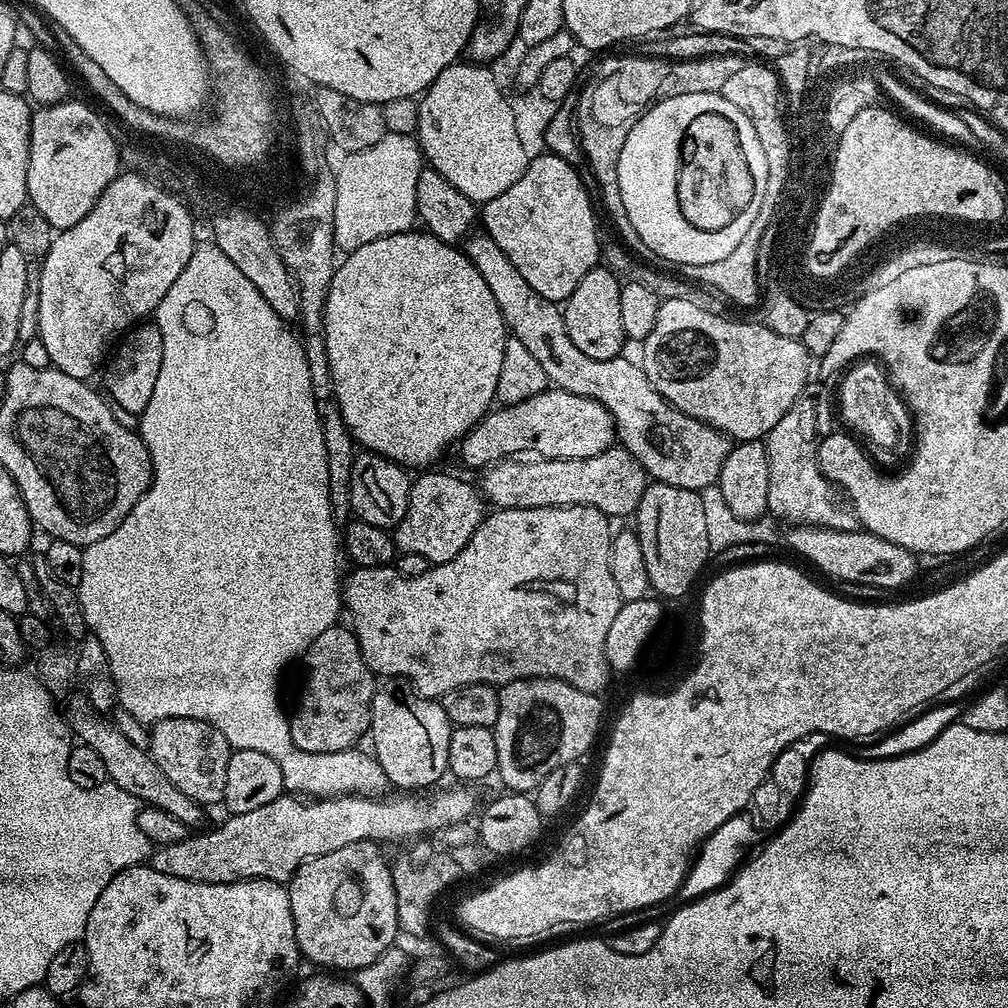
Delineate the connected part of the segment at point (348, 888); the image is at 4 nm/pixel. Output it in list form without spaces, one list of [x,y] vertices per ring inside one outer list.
[[[363,840],[342,846],[342,850],[330,850],[330,854],[322,854],[301,864],[292,879],[287,881],[290,914],[294,914],[294,934],[305,961],[313,960],[321,964],[324,970],[341,968],[344,971],[341,973],[353,974],[362,967],[370,966],[381,958],[387,948],[397,943],[400,928],[392,869],[389,861],[384,861],[380,848],[379,843]]]

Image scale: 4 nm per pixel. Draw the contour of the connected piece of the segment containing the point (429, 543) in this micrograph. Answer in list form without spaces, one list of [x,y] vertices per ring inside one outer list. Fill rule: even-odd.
[[[424,470],[412,480],[410,498],[402,522],[394,530],[396,547],[401,553],[422,554],[429,565],[450,562],[478,530],[486,515],[486,501],[475,483],[467,484],[448,472]]]

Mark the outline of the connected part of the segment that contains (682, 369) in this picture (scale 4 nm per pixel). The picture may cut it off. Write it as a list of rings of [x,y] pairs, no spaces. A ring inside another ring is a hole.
[[[662,300],[654,330],[642,342],[644,360],[642,367],[648,381],[678,410],[698,418],[733,441],[763,441],[782,414],[794,406],[794,402],[805,395],[808,384],[808,363],[810,357],[804,349],[803,339],[782,338],[774,334],[762,322],[747,324],[744,320],[727,320],[716,310],[698,306],[685,300]]]

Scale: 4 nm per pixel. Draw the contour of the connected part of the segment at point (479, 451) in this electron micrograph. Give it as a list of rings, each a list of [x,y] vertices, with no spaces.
[[[549,386],[516,405],[493,407],[465,434],[458,451],[466,467],[483,470],[498,460],[516,458],[521,454],[535,453],[545,460],[594,458],[616,443],[616,423],[602,402]]]

